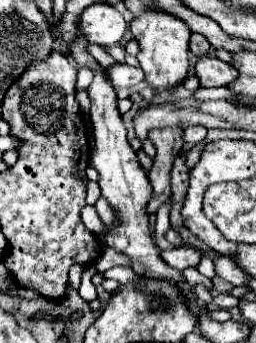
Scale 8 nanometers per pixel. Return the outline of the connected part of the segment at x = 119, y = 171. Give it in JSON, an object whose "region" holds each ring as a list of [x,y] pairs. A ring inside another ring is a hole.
{"region":[[[80,22],[76,24],[76,36],[74,40],[68,44],[68,58],[72,58],[76,62],[78,68],[90,68],[94,70],[94,80],[88,86],[88,96],[92,100],[92,108],[90,108],[90,122],[94,128],[94,142],[96,148],[90,154],[90,166],[94,170],[100,172],[100,188],[102,188],[102,196],[110,202],[110,206],[114,206],[118,210],[120,216],[120,226],[116,230],[112,230],[110,234],[106,234],[106,242],[110,248],[114,248],[116,252],[124,254],[130,258],[130,268],[136,274],[142,274],[146,278],[156,278],[156,276],[164,276],[170,280],[182,280],[182,284],[188,284],[182,276],[182,272],[176,272],[174,268],[170,268],[162,258],[160,258],[160,250],[154,244],[154,238],[150,236],[148,230],[148,216],[146,216],[146,204],[150,200],[150,182],[146,172],[140,168],[136,152],[130,148],[128,140],[126,140],[126,128],[122,124],[122,118],[118,114],[116,102],[118,96],[114,92],[114,86],[110,84],[106,70],[94,60],[94,56],[88,52],[90,42],[86,40],[84,32],[80,30]]]}

